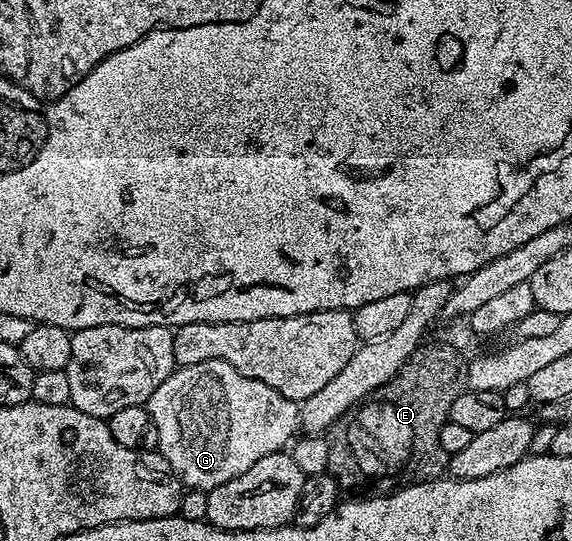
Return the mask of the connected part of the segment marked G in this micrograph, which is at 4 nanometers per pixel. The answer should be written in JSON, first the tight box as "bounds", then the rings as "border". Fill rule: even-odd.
{"bounds":[148,359,300,491],"border":[[[208,359],[204,363],[183,365],[175,368],[170,377],[164,379],[164,383],[160,383],[160,387],[156,387],[156,391],[152,391],[148,408],[152,423],[158,432],[157,452],[161,453],[163,459],[169,463],[172,471],[182,480],[182,484],[187,490],[201,489],[209,491],[220,487],[220,483],[228,483],[228,479],[236,479],[236,475],[244,475],[244,471],[248,471],[248,467],[252,467],[252,463],[260,463],[260,459],[264,459],[264,455],[283,452],[291,444],[292,438],[295,436],[300,405],[299,402],[289,401],[287,397],[280,395],[272,387],[268,387],[268,383],[260,383],[260,379],[252,379],[251,377],[240,375],[240,371],[236,371],[236,367],[232,367],[220,359]]]}

